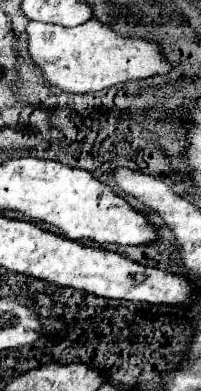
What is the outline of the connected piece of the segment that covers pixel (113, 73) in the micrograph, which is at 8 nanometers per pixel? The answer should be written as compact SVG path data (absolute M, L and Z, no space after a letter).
M95 19L71 29L29 21L25 35L33 65L43 73L45 83L69 93L101 91L131 79L145 79L157 73L163 75L171 69L159 55L157 45L141 39L123 39Z

